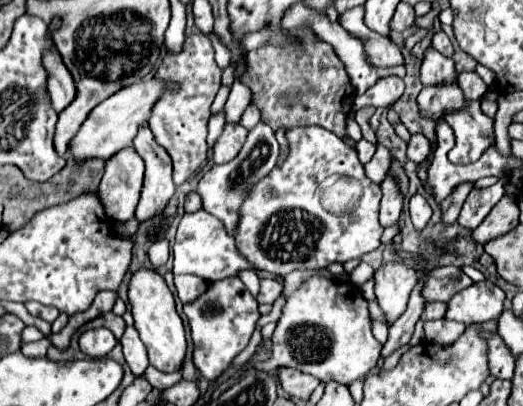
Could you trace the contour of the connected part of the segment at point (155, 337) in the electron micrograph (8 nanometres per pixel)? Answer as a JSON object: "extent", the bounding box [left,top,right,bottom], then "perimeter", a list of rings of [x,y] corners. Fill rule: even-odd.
{"extent":[129,269,187,373],"perimeter":[[[149,269],[137,271],[129,283],[129,303],[135,319],[135,329],[139,331],[139,337],[149,351],[149,364],[163,373],[173,373],[181,369],[187,353],[187,339],[183,321],[175,311],[175,299],[163,277]]]}

